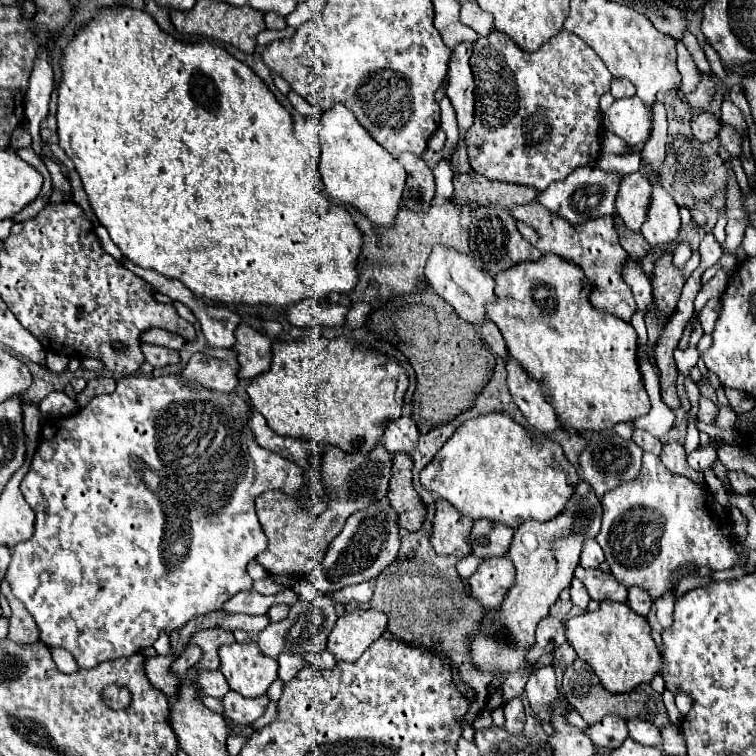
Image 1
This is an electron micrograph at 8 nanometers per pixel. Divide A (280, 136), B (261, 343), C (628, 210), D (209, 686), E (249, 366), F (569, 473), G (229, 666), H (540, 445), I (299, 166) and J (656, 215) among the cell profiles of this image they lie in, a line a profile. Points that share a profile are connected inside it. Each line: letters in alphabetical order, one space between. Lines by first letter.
A I
B E
C
D
F H
G
J

